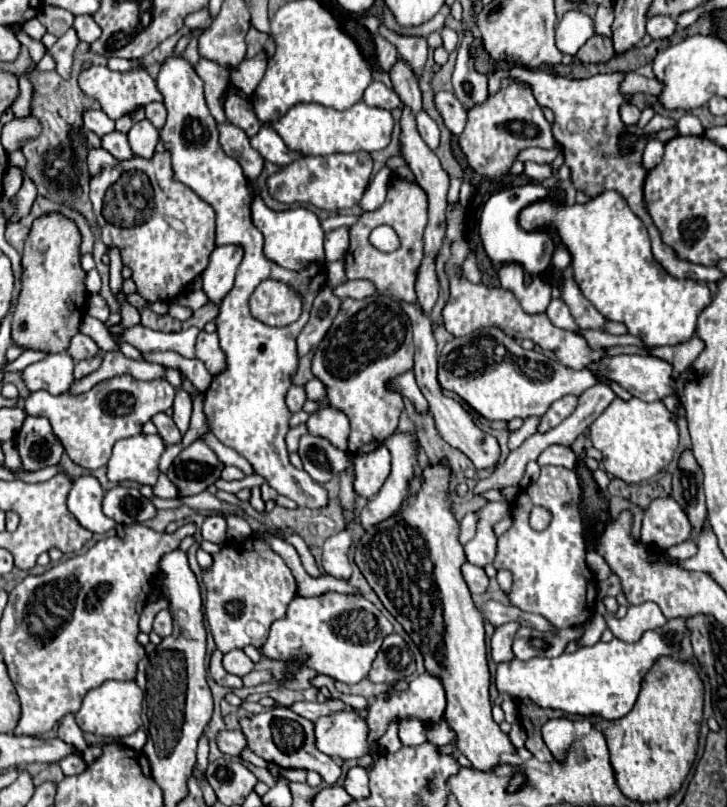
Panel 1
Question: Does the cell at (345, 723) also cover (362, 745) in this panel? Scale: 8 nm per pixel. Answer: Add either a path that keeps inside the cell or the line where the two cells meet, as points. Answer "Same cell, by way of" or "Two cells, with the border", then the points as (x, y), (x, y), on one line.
Same cell, by way of (353, 735)

